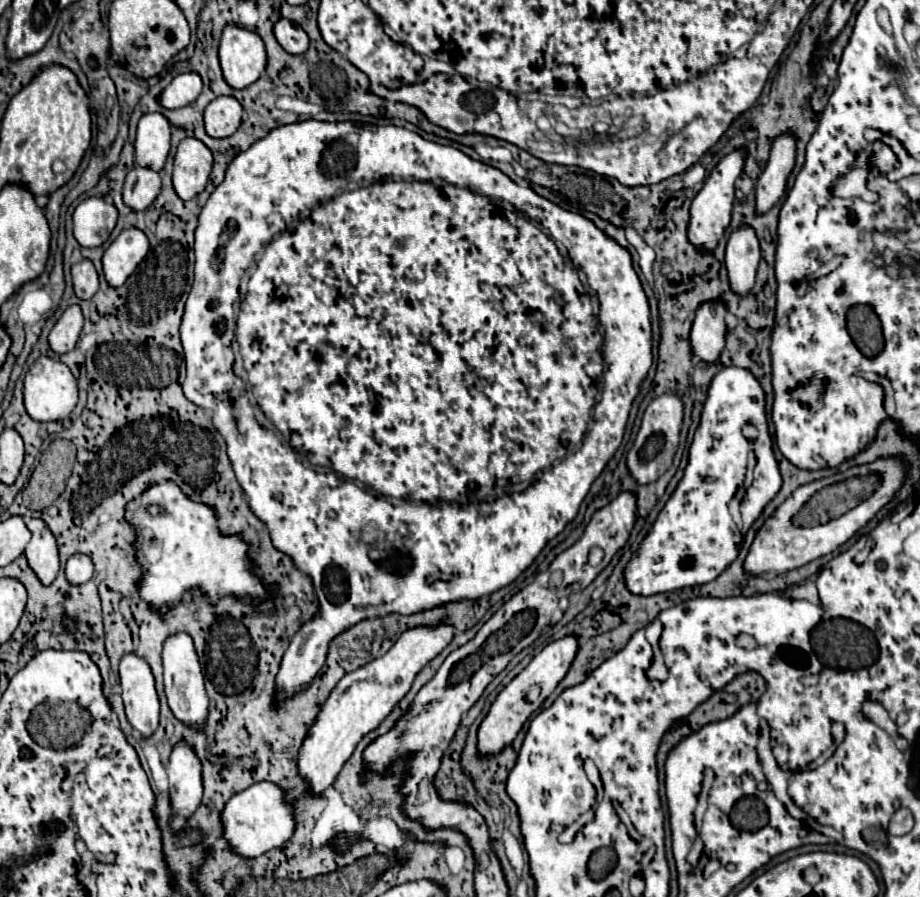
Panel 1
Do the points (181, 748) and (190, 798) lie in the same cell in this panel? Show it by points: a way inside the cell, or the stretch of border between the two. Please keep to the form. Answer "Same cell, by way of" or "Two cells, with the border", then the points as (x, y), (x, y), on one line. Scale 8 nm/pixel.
Same cell, by way of (188, 773)

